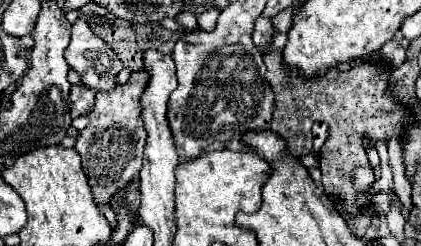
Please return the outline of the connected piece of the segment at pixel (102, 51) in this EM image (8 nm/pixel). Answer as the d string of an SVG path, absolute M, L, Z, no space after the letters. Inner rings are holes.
M81 18L71 26L71 44L65 50L65 60L81 76L81 84L95 92L111 92L117 86L115 84L117 74L125 68L119 56L113 52L113 48L105 44L99 36L95 36L87 26L87 22L83 22Z

